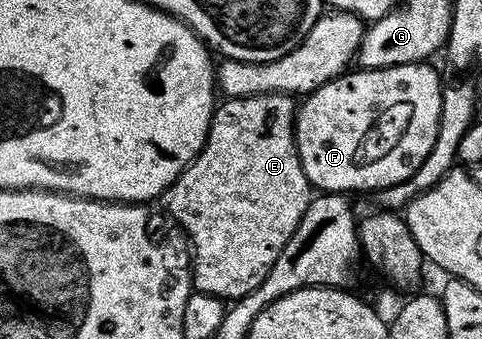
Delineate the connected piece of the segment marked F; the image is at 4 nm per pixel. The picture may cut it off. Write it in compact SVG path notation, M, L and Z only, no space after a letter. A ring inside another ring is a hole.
M428 62L404 63L383 69L353 69L316 87L297 109L297 152L310 188L321 193L376 193L410 179L435 145L441 124L443 82Z

